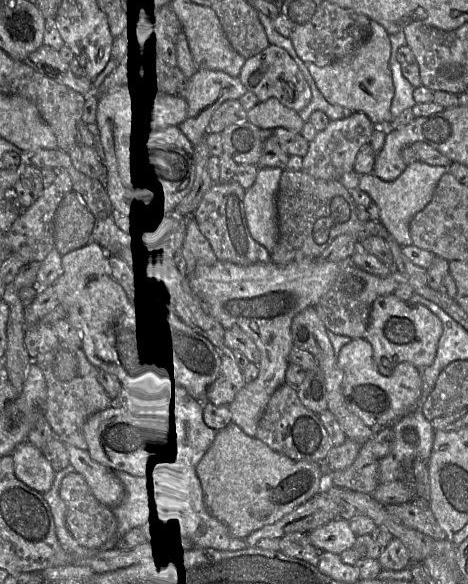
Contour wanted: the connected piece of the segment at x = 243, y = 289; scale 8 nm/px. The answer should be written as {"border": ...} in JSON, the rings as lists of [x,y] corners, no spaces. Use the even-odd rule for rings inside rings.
{"border":[[[305,258],[286,265],[273,262],[255,263],[241,266],[231,262],[218,260],[212,265],[197,264],[195,269],[185,274],[191,290],[203,302],[207,312],[215,318],[225,330],[239,326],[257,345],[261,360],[258,377],[236,394],[228,405],[232,422],[237,424],[247,435],[255,437],[259,420],[275,390],[284,383],[285,373],[289,364],[289,354],[294,347],[291,323],[294,316],[301,310],[315,306],[321,297],[328,292],[341,271],[350,264],[349,260],[332,262],[318,258]]]}

